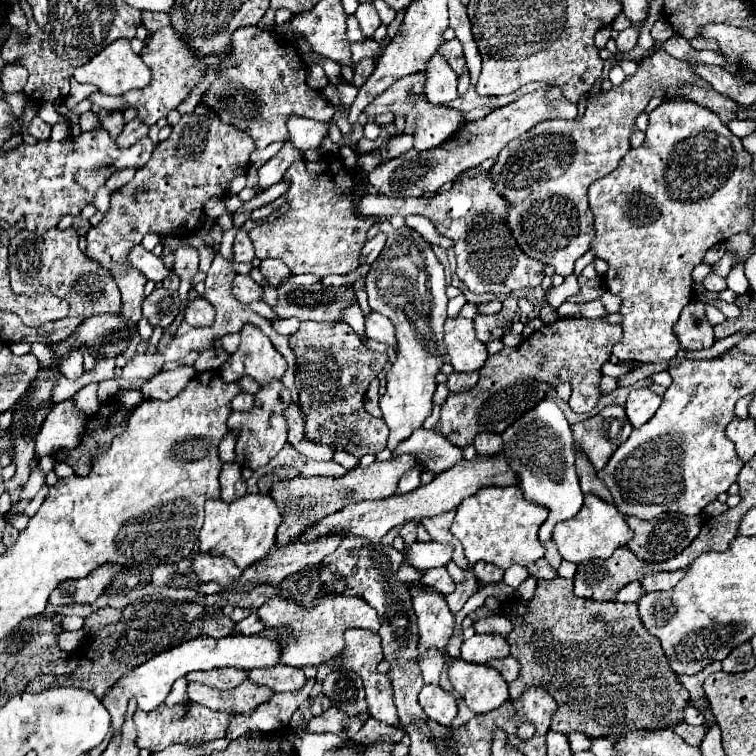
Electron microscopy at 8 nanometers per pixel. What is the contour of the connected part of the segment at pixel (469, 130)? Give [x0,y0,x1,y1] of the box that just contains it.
[367,85,577,197]

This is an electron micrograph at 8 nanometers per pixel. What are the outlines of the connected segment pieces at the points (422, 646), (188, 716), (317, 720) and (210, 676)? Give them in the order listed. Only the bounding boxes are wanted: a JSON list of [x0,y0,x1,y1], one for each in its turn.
[[411,589,455,661],[133,699,233,753],[305,707,369,739],[185,669,249,691]]

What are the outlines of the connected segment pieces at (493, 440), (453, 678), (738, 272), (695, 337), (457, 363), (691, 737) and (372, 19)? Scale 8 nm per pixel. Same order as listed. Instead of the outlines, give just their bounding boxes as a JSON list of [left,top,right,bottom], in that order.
[[475,433,501,455],[449,659,509,713],[727,263,749,295],[675,301,713,351],[443,317,489,371],[673,721,705,745],[355,5,381,37]]

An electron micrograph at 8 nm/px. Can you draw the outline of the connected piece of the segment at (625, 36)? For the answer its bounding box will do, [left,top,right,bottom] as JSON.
[615,27,637,53]

